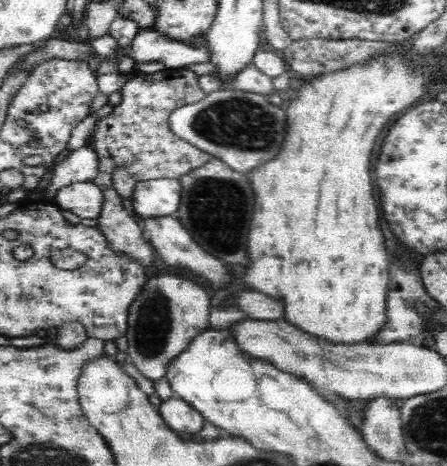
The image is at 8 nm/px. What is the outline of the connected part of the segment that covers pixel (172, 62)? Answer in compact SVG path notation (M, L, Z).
M152 28L138 32L127 56L140 62L162 62L167 68L182 68L192 63L208 63L208 48L192 47L186 42L172 40Z

